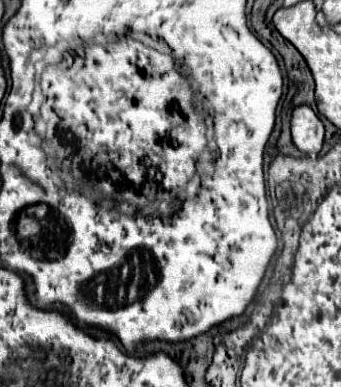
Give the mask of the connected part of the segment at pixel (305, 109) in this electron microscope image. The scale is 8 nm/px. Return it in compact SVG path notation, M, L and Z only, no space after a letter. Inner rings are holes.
M297 106L291 116L293 144L305 154L319 154L323 148L325 126L309 106Z

